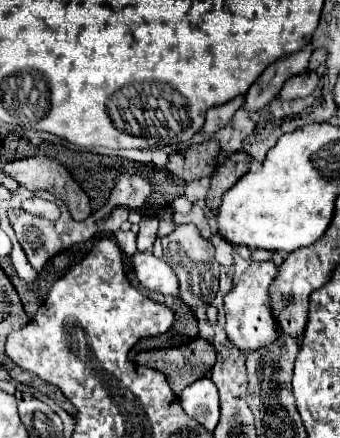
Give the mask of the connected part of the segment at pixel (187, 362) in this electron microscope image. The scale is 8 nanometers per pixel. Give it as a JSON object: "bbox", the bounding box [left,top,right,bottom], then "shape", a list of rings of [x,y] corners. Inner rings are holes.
{"bbox":[135,338,215,396],"shape":[[[195,338],[183,346],[141,352],[135,360],[141,366],[163,372],[169,386],[179,396],[185,386],[209,374],[215,364],[215,348],[209,340]]]}

